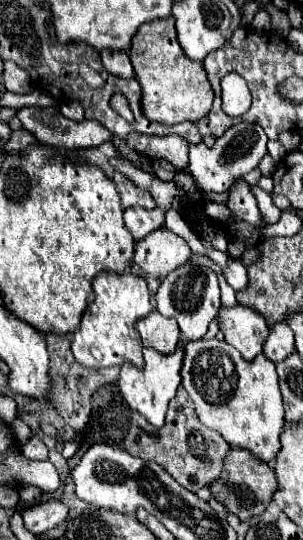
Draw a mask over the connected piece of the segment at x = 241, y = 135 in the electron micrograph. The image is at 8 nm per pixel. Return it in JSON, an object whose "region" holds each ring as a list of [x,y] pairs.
{"region":[[[241,122],[237,126],[231,126],[209,148],[203,142],[189,144],[189,164],[186,170],[195,178],[201,192],[227,192],[239,180],[239,176],[245,176],[253,168],[257,168],[257,164],[265,154],[267,154],[267,136],[263,128],[259,124]]]}

